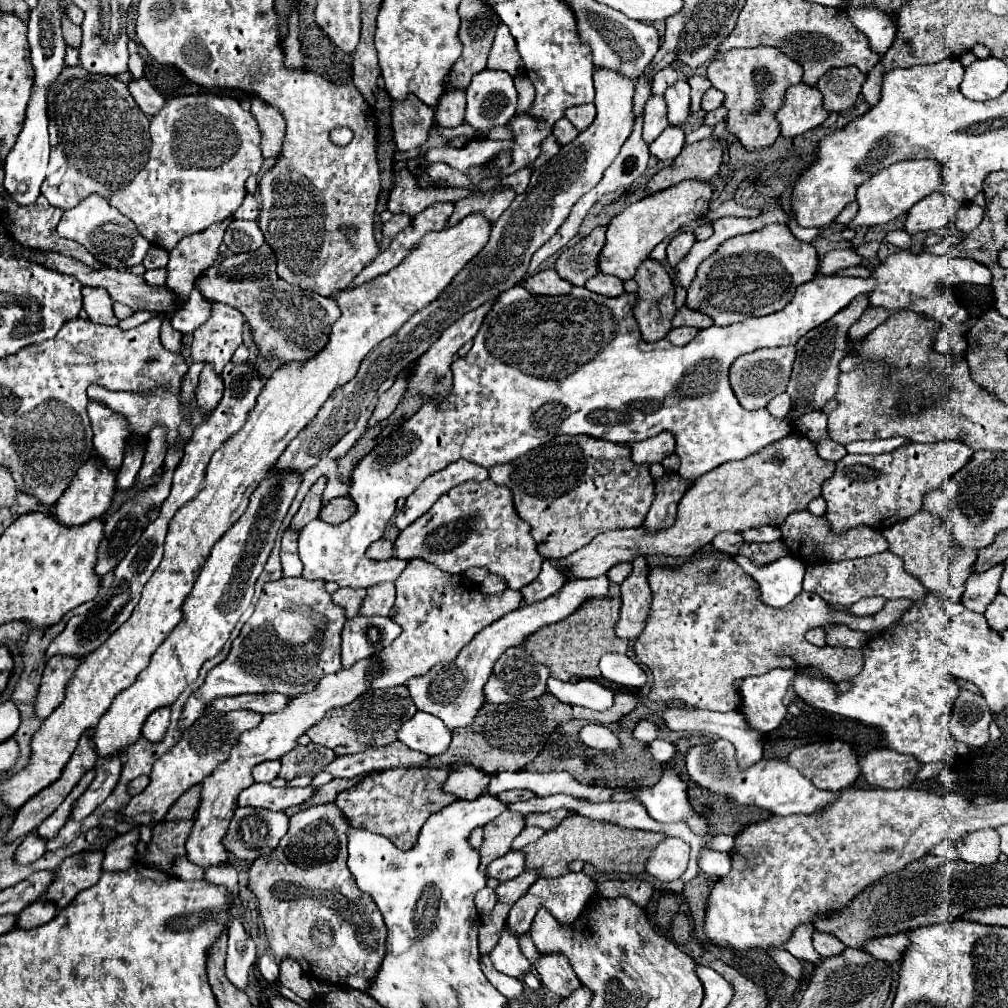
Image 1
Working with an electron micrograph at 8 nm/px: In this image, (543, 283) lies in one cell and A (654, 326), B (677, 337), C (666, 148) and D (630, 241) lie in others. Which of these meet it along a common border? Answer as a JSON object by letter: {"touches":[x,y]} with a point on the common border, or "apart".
{"A":"apart","B":"apart","C":"apart","D":"apart"}

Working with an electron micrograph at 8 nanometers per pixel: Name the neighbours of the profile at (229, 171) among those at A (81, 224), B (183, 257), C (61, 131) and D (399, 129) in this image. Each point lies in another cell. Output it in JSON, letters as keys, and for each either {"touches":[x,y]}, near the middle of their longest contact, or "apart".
{"A":{"touches":[131,220]},"B":{"touches":[198,232]},"C":{"touches":[143,165]},"D":"apart"}

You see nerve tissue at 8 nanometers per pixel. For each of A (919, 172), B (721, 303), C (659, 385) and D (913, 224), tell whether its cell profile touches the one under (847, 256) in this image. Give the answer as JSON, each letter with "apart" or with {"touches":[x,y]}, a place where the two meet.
{"A":"apart","B":{"touches":[818,264]},"C":{"touches":[827,274]},"D":"apart"}

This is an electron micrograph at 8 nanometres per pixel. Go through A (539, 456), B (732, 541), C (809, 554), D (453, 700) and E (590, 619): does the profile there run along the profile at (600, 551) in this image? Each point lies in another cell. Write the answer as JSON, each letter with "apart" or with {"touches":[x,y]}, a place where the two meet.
{"A":{"touches":[595,536]},"B":{"touches":[722,532]},"C":{"touches":[789,514]},"D":{"touches":[589,577]},"E":"apart"}

